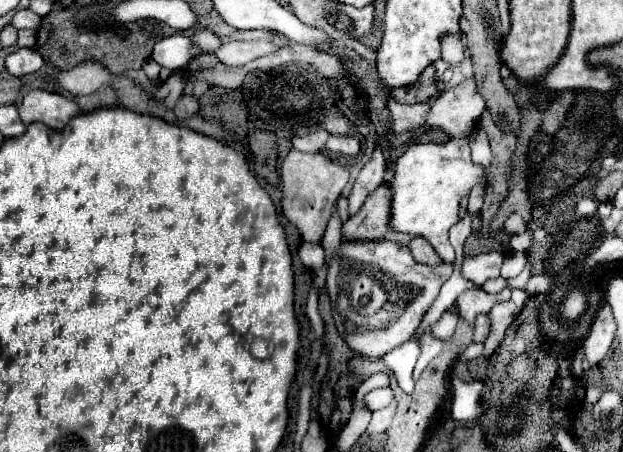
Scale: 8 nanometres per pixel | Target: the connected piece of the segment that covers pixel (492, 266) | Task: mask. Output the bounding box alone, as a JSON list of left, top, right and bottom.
[462,252,504,286]

